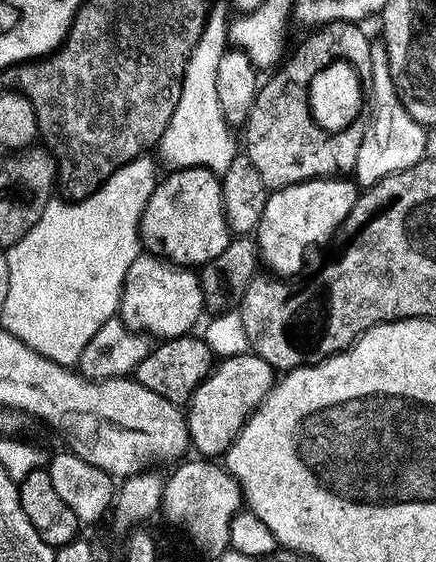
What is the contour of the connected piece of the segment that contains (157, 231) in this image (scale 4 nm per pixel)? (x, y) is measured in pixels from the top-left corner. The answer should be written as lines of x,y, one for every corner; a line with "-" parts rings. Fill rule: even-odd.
200,166
167,172
144,207
138,236
149,256
160,257
175,267
201,267
216,259
232,236
226,226
220,177

